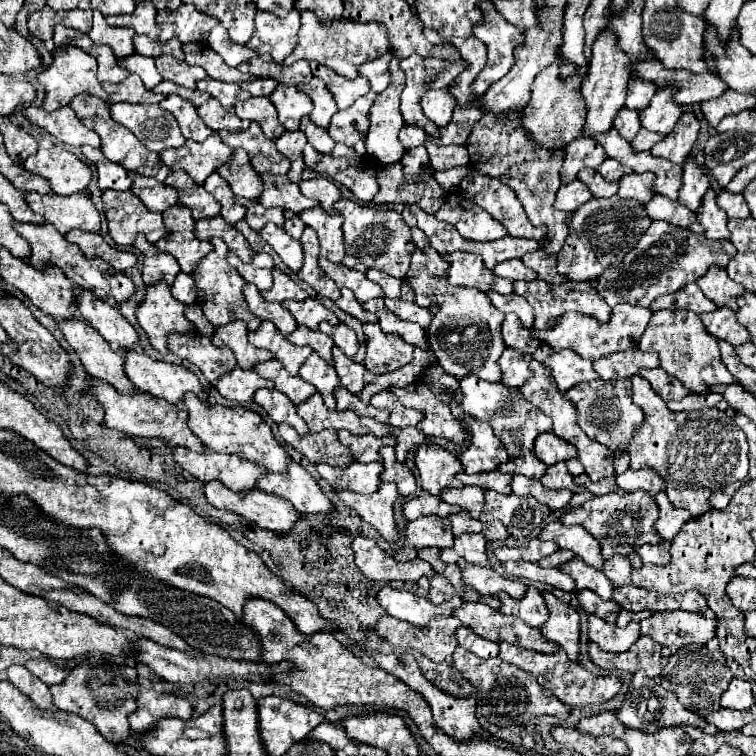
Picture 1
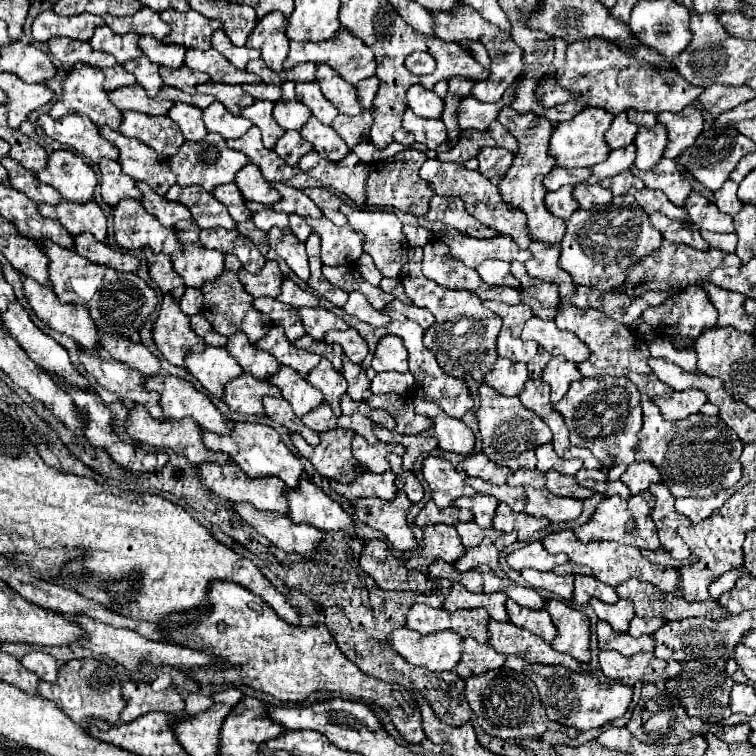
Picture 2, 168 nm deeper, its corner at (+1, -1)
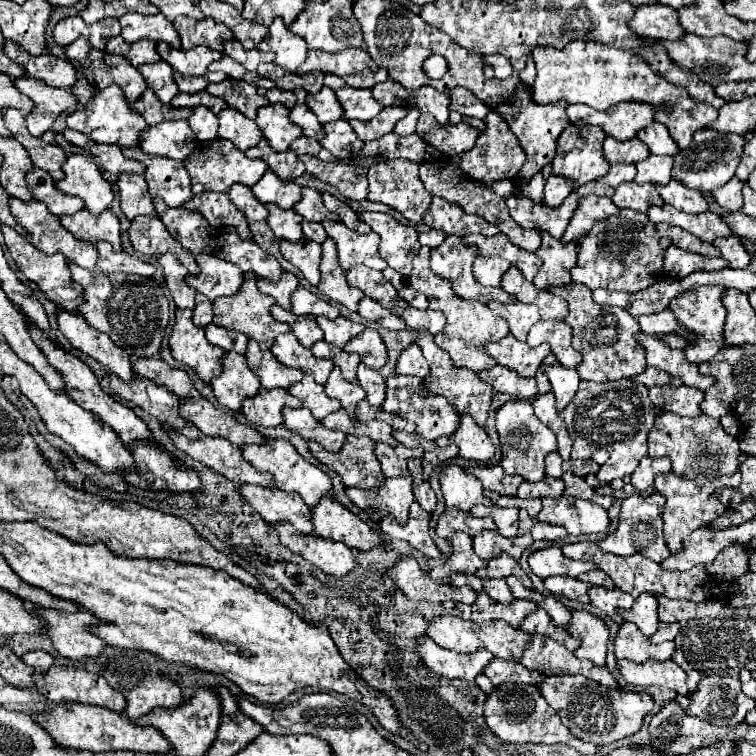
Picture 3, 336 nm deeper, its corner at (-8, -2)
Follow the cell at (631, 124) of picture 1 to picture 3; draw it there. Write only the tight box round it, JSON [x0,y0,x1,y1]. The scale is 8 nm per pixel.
[603,136,649,164]

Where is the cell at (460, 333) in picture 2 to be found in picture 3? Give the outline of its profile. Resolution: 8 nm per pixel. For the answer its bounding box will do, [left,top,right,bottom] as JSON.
[407,246,509,372]

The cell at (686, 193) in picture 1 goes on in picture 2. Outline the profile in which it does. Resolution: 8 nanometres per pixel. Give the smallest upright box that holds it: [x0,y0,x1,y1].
[686,191,736,233]

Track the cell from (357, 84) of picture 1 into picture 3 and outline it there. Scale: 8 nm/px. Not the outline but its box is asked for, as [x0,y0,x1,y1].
[325,74,383,120]

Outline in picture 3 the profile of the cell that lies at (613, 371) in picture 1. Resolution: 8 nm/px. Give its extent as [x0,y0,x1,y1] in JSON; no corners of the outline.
[549,282,645,382]

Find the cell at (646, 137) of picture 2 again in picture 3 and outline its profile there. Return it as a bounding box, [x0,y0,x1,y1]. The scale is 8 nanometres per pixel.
[635,156,673,184]

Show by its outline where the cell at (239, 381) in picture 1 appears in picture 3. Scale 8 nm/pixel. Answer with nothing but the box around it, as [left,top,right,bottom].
[241,388,301,426]

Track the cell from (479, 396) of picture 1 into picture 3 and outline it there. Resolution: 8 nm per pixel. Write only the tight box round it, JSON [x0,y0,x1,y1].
[495,400,557,482]

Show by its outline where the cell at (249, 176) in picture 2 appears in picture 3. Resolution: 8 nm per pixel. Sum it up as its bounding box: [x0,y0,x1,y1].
[251,170,301,208]

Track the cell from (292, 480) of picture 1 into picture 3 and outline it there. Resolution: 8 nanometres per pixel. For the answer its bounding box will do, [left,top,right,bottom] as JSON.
[311,496,383,550]

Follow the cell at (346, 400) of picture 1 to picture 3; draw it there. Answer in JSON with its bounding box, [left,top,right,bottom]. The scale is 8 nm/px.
[357,400,385,422]

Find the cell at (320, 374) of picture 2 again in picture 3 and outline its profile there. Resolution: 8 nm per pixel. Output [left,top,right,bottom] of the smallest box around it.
[325,366,365,420]

